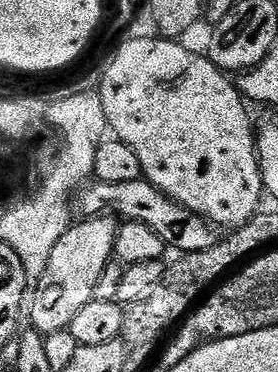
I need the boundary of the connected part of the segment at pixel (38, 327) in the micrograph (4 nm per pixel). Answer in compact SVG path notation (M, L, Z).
M110 215L82 219L79 222L79 225L78 222L71 224L60 243L56 243L56 248L48 259L48 267L44 267L44 275L33 286L28 301L29 328L43 335L69 329L74 316L89 301L95 300L94 292L100 275L114 257L114 240L118 234L119 222Z

